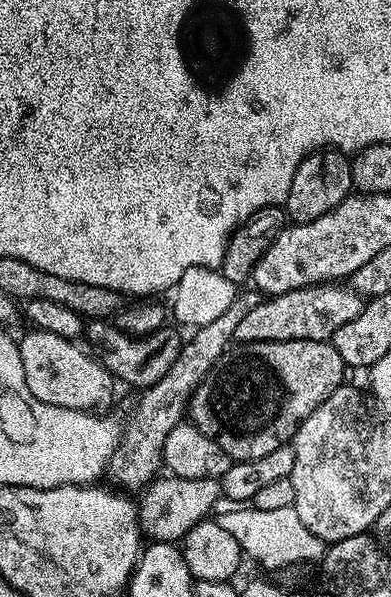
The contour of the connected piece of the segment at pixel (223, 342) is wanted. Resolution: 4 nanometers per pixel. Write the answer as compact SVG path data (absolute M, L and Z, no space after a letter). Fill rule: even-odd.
M246 291L237 294L224 315L217 316L206 326L195 328L189 334L191 337L183 344L176 363L172 363L170 370L139 396L142 398L134 409L134 415L130 422L128 420L125 422L122 439L110 457L108 478L110 477L111 486L122 491L134 491L130 489L142 491L159 476L158 468L161 470L164 465L162 460L164 439L168 439L168 434L174 427L183 424L194 389L208 375L210 368L221 359L223 353L231 348L240 319L244 319L244 315L252 311L252 307L256 307L264 300L263 294L257 291L244 292Z

